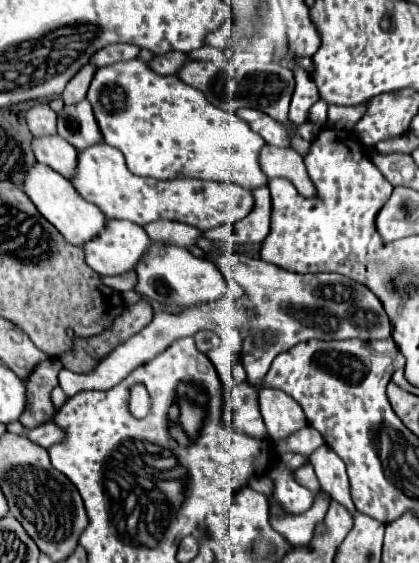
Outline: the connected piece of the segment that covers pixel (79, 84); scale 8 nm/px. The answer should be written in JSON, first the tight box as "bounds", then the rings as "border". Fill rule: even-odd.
{"bounds":[62,63,96,105],"border":[[[86,63],[86,67],[82,67],[82,71],[78,71],[78,75],[74,75],[74,79],[70,79],[70,83],[66,85],[66,89],[62,93],[62,99],[66,105],[78,103],[86,97],[86,91],[94,77],[94,71],[96,71],[96,67],[92,63]]]}

